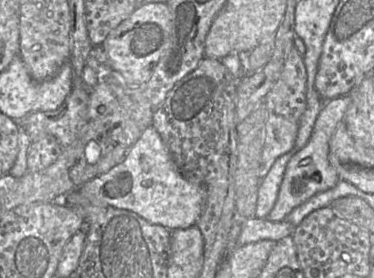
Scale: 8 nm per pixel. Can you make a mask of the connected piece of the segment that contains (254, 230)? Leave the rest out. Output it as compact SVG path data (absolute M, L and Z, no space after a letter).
M254 215L243 220L237 245L245 245L260 240L279 241L292 235L295 227L286 220L270 221L266 218L257 218Z

